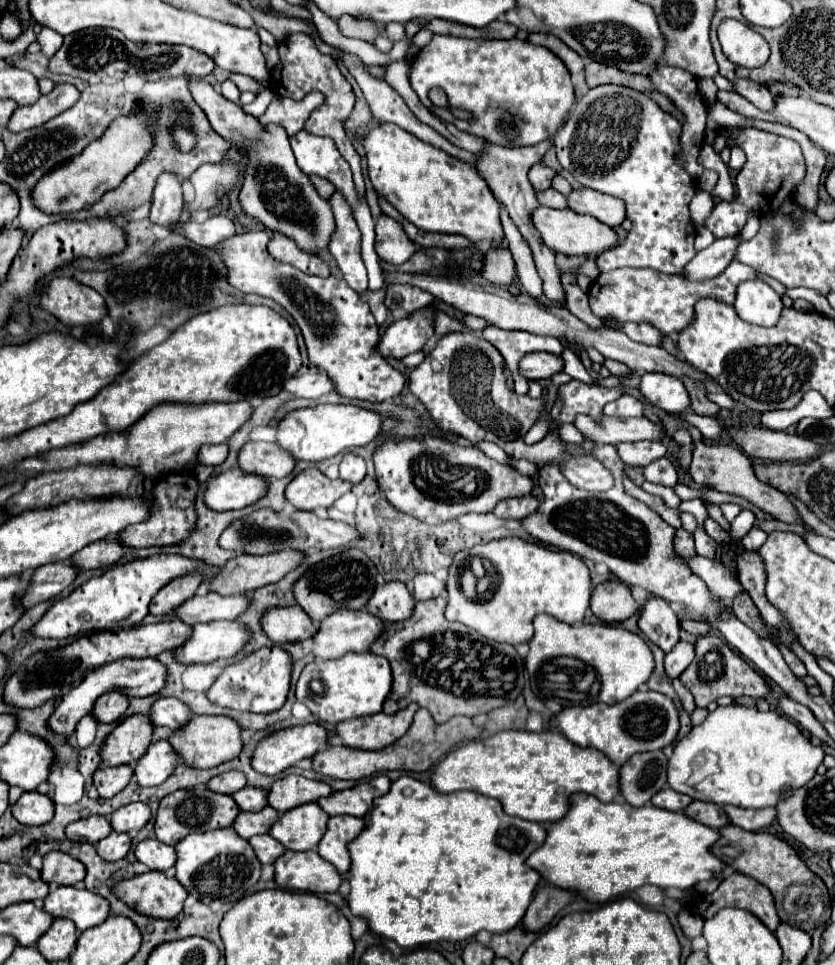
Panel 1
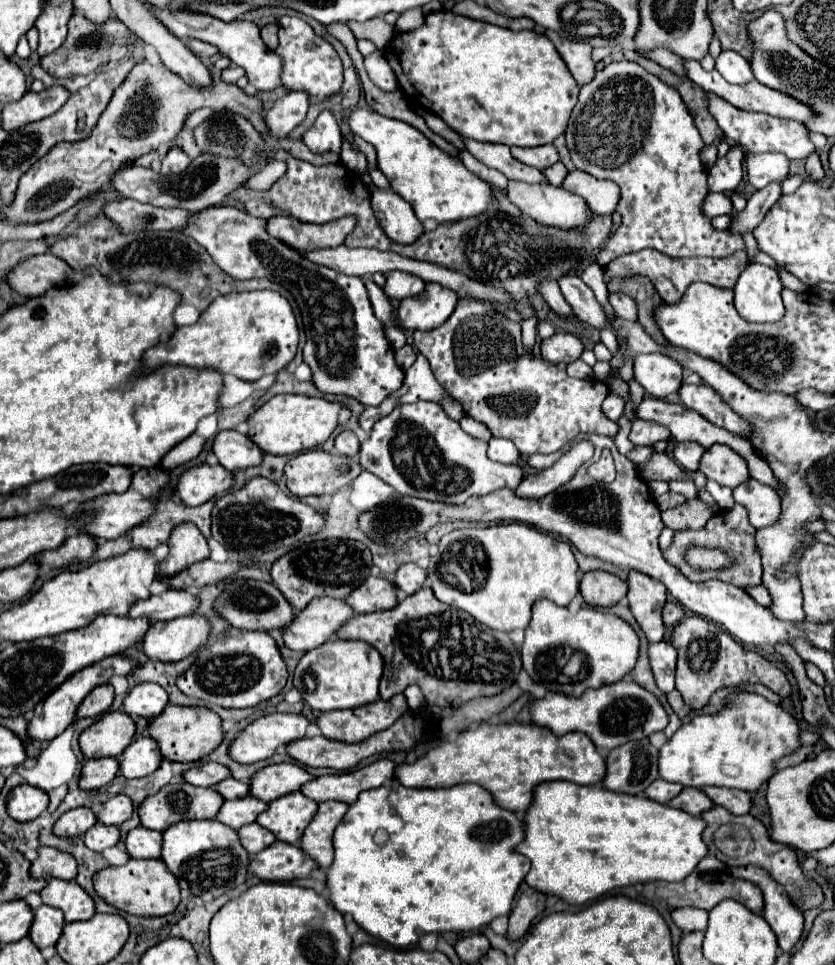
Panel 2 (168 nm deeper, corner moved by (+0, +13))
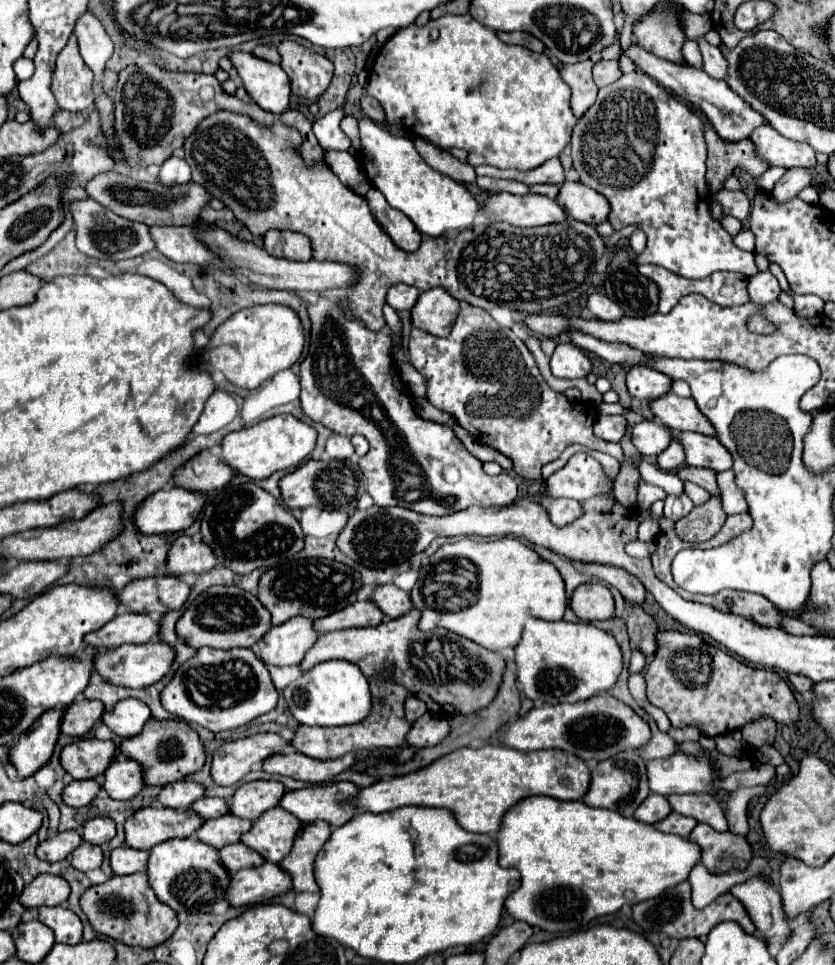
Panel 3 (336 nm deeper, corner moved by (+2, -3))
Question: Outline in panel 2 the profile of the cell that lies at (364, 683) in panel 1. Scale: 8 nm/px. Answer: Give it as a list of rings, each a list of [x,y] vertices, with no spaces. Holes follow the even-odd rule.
[[[330,640],[324,648],[308,650],[294,672],[294,686],[300,690],[304,702],[318,712],[358,708],[378,698],[378,682],[384,662],[380,654],[364,642],[354,640]]]

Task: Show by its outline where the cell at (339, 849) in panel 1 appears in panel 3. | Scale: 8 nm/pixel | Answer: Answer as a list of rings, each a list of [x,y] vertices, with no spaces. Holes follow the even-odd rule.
[[[324,820],[304,824],[300,834],[294,840],[292,852],[280,862],[280,866],[286,872],[290,872],[292,884],[296,890],[306,890],[306,892],[320,890],[314,878],[314,858],[322,850],[322,846],[328,842],[330,834],[332,834],[332,828]]]

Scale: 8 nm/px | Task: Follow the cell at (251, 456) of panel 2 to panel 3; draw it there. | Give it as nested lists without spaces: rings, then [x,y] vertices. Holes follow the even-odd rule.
[[[204,450],[190,458],[182,468],[174,472],[176,486],[184,486],[188,490],[210,492],[226,486],[238,472],[230,468],[222,458]]]

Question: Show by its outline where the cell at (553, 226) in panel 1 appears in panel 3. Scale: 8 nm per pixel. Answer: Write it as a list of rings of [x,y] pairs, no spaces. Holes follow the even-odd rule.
[[[500,192],[486,200],[484,210],[492,212],[496,220],[522,228],[558,224],[566,220],[566,212],[558,206],[558,202],[542,194],[514,196],[510,192]]]

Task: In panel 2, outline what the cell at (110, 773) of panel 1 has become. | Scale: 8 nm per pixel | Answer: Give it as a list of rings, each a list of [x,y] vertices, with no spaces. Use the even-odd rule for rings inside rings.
[[[96,758],[86,760],[80,770],[78,786],[84,790],[96,790],[108,784],[118,774],[118,760],[116,758]]]

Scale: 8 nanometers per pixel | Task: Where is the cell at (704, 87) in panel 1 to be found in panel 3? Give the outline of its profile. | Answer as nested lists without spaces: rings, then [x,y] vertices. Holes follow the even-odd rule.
[[[688,40],[682,48],[682,54],[686,58],[686,62],[694,68],[702,68],[702,56],[700,56],[700,48],[698,48],[698,42],[696,40]]]

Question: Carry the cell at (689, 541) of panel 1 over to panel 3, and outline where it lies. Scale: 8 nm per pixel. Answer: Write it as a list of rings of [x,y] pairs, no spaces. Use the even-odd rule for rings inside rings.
[[[712,496],[706,504],[696,506],[688,516],[674,522],[674,530],[684,542],[704,542],[710,540],[724,524],[726,514],[722,512],[722,504],[716,496]]]

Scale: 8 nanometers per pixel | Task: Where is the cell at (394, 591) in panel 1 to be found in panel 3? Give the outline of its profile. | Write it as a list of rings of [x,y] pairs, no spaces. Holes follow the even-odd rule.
[[[358,600],[330,616],[318,618],[316,628],[324,632],[332,630],[346,630],[346,628],[358,628],[358,626],[376,626],[384,620],[384,612],[370,600]]]

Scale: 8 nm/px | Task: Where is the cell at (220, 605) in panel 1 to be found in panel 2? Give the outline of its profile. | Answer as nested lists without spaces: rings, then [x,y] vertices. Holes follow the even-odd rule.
[[[166,590],[162,594],[140,600],[128,610],[130,618],[148,618],[148,620],[174,620],[188,616],[196,610],[198,600],[192,592],[184,590]]]

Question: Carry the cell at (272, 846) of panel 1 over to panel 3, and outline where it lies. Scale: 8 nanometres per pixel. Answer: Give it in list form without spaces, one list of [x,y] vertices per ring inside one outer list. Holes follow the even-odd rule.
[[[242,842],[224,846],[220,850],[220,858],[222,858],[222,864],[228,868],[230,874],[234,874],[234,872],[238,872],[242,868],[254,868],[254,866],[264,864],[264,858],[256,850],[246,848]]]

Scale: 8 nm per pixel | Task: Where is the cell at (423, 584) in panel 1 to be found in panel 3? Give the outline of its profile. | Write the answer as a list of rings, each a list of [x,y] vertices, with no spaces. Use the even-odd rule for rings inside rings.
[[[384,584],[384,586],[378,586],[374,596],[372,596],[372,602],[382,608],[382,612],[388,616],[388,618],[398,618],[402,614],[406,614],[408,610],[412,610],[412,598],[406,590],[398,588],[396,584]]]

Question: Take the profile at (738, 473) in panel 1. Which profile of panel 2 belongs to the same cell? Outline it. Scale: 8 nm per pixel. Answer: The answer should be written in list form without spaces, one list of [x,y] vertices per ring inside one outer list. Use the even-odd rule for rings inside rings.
[[[714,444],[704,452],[700,460],[700,472],[706,478],[716,480],[728,488],[736,488],[740,482],[746,482],[750,478],[746,460],[724,444]]]

